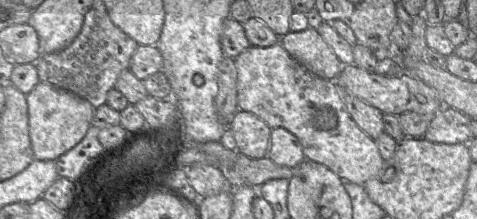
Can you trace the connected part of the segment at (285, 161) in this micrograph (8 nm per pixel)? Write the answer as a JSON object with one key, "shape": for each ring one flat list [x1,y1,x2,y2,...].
{"shape":[[272,128,267,157,291,168,297,168,306,159,299,139,285,128]]}

